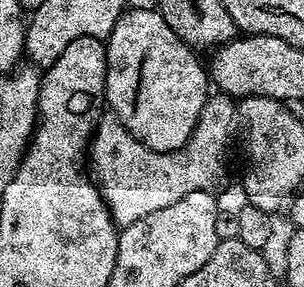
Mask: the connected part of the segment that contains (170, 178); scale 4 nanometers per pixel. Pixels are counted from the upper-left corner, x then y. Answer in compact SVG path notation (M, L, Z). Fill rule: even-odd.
M220 93L210 94L209 98L205 100L203 109L197 118L195 129L191 133L191 137L186 141L185 145L178 151L152 151L149 147L145 147L142 143L133 136L130 131L122 123L117 120L116 115L112 113L102 114L101 120L97 122L97 129L93 132L93 138L89 145L87 152L88 162L91 164L91 175L95 180L98 187L101 188L101 195L105 198L106 203L109 205L109 212L113 215L113 221L117 224L118 228L131 225L135 221L139 221L139 217L147 217L147 213L155 213L159 209L167 209L167 205L175 205L175 201L179 201L179 197L187 197L187 193L195 193L196 191L211 191L216 192L217 186L221 183L221 162L225 159L225 146L229 143L229 134L235 131L235 103L228 95Z

